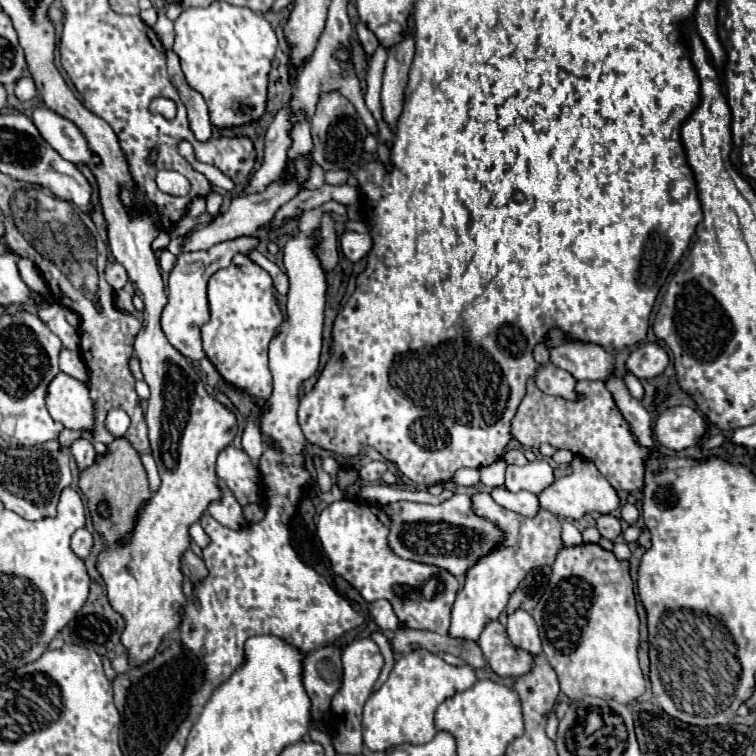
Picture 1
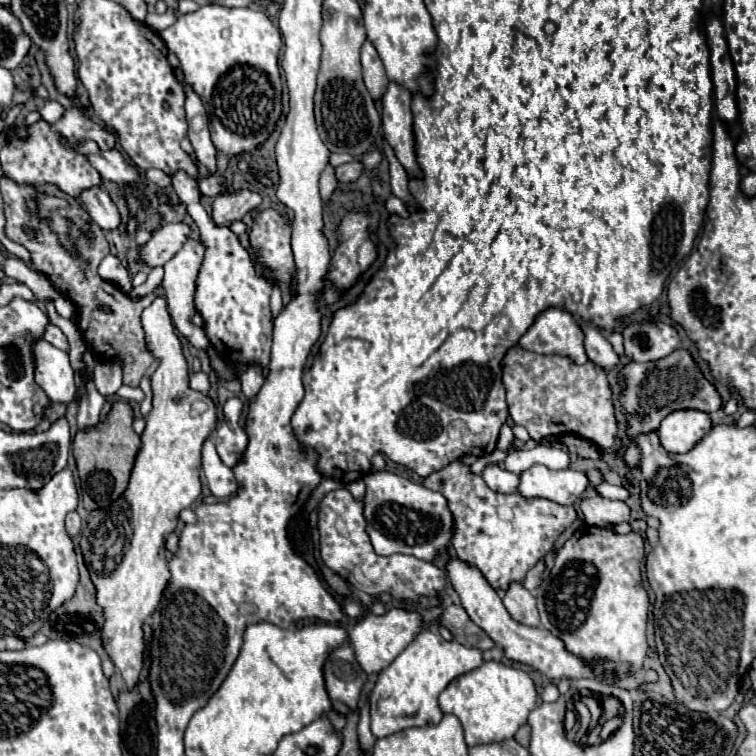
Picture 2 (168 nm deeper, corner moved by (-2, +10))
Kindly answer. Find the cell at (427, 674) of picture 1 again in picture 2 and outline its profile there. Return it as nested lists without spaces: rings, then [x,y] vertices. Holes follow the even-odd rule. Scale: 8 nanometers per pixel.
[[[437,631],[419,633],[413,643],[385,667],[371,691],[371,733],[379,737],[393,735],[407,727],[437,725],[443,711],[437,705],[439,693],[459,675],[473,671],[483,663],[483,653],[475,647],[465,647],[457,641],[445,641]]]

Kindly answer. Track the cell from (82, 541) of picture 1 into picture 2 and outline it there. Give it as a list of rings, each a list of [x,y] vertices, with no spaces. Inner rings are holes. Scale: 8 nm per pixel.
[[[77,511],[67,513],[67,517],[65,517],[65,529],[67,529],[67,533],[69,533],[71,537],[79,533],[79,529],[81,529],[81,519],[79,519]]]

